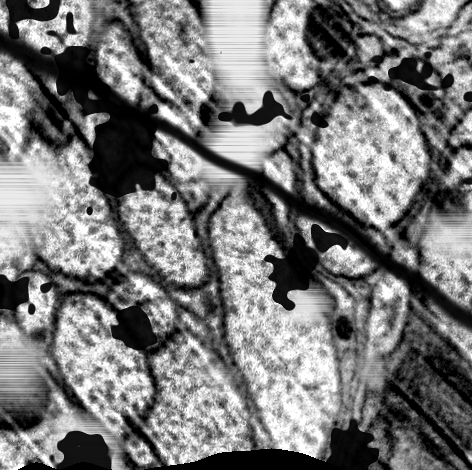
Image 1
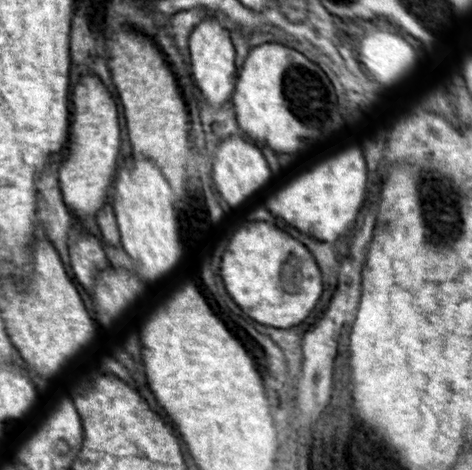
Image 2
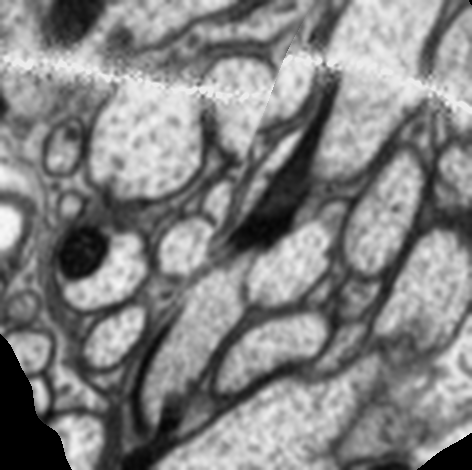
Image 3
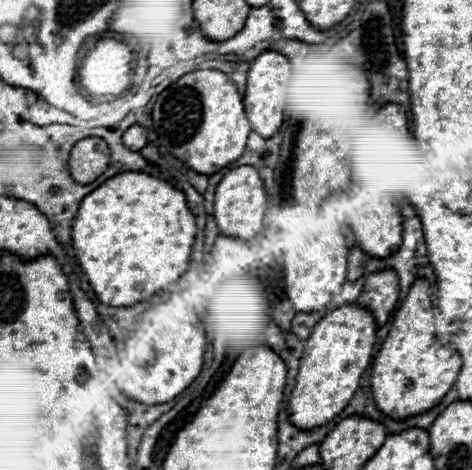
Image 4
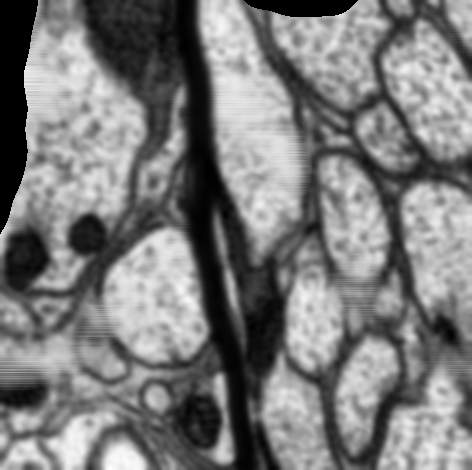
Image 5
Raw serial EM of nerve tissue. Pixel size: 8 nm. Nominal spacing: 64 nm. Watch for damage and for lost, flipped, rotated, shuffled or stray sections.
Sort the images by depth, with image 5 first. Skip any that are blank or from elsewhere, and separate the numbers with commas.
5, 1, 3, 2, 4

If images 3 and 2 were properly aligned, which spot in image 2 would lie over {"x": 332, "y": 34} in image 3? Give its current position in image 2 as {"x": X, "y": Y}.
{"x": 248, "y": 360}

